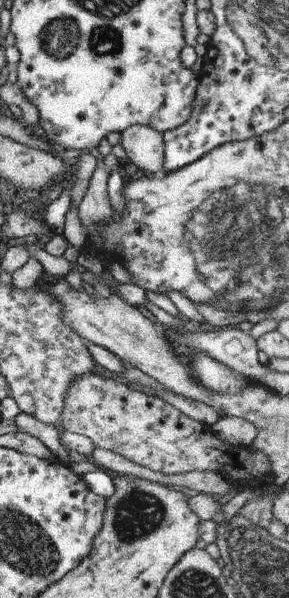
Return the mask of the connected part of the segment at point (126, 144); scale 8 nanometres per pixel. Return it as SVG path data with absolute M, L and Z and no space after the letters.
M134 124L121 132L120 144L136 167L146 175L161 175L164 170L164 138L152 127Z

